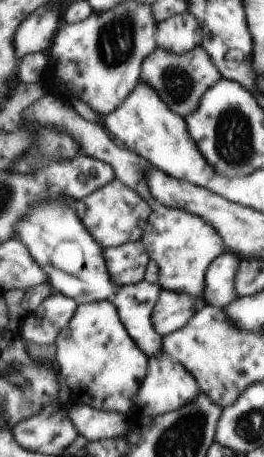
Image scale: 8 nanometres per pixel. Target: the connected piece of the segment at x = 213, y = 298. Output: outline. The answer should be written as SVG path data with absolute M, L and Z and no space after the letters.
M225 250L208 266L203 294L207 304L223 308L238 297L234 278L240 262L238 255Z

